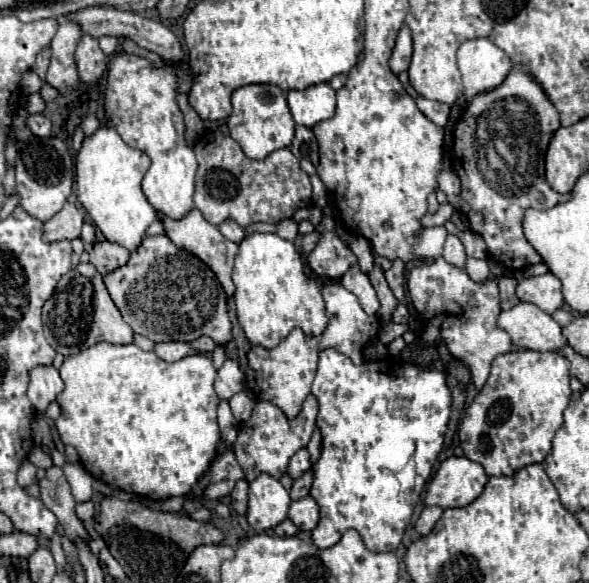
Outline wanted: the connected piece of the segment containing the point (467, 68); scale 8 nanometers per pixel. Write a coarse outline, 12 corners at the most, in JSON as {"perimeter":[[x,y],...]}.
{"perimeter":[[490,38],[458,48],[464,92],[496,88],[512,60]]}

